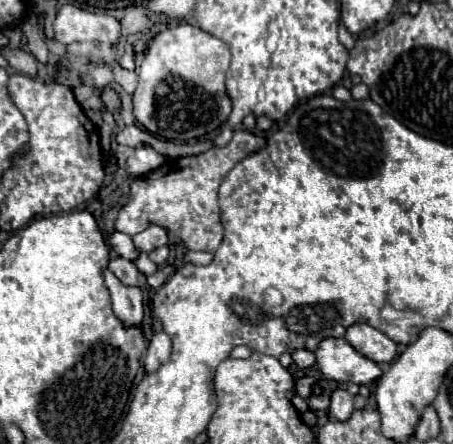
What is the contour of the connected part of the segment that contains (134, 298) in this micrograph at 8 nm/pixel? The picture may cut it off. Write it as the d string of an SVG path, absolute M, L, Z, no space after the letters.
M103 270L105 286L111 292L111 302L113 302L113 312L117 318L125 324L141 324L143 320L143 294L139 286L125 286L121 280L109 270Z

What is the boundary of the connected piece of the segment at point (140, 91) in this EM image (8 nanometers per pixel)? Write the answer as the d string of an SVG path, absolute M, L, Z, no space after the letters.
M177 24L159 32L139 66L139 86L133 94L137 120L155 136L189 140L215 132L231 112L225 92L225 72L231 52L223 40L191 24Z

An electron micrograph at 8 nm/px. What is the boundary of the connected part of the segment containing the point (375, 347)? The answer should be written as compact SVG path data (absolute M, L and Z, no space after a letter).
M353 324L347 328L345 340L373 362L391 362L397 356L397 344L369 324Z

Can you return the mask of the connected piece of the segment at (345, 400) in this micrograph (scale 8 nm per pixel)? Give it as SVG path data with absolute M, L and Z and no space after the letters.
M337 388L333 394L331 394L331 404L329 404L329 416L335 418L335 420L347 420L353 412L353 396L343 390L343 388Z

